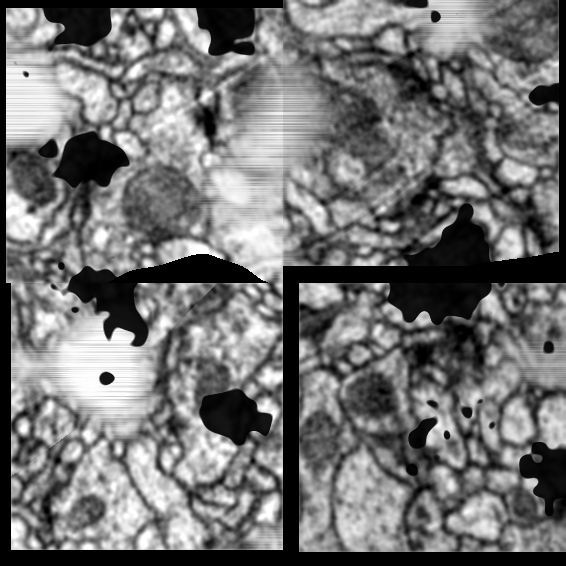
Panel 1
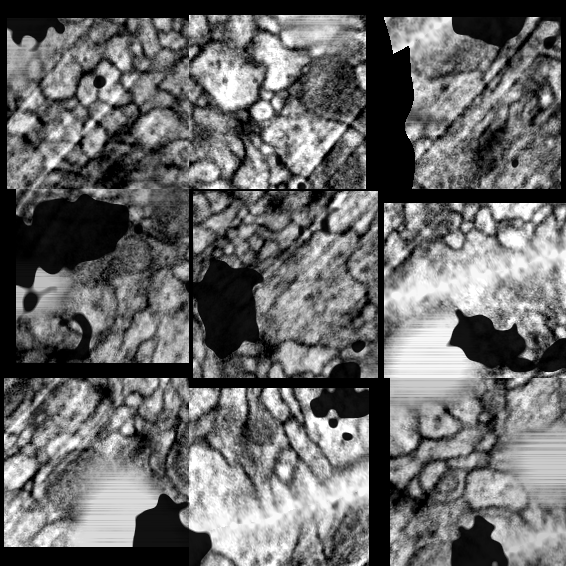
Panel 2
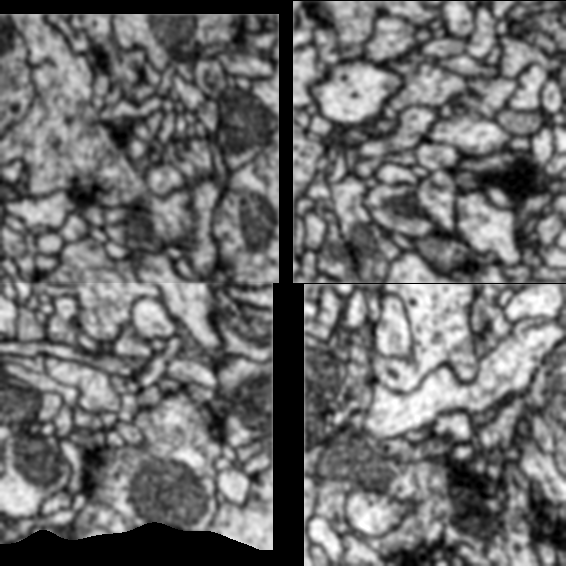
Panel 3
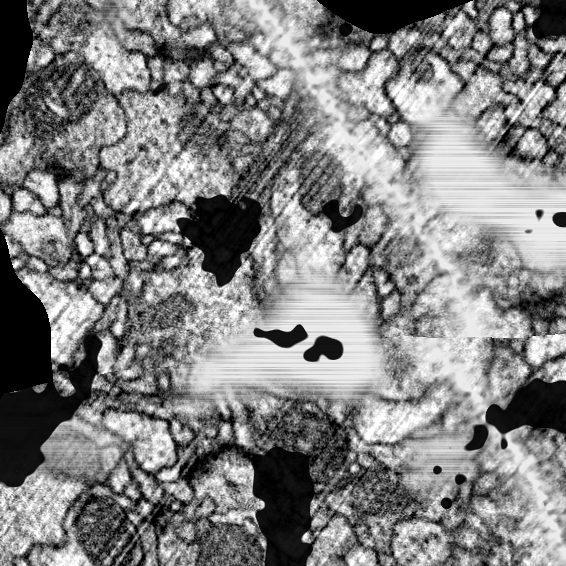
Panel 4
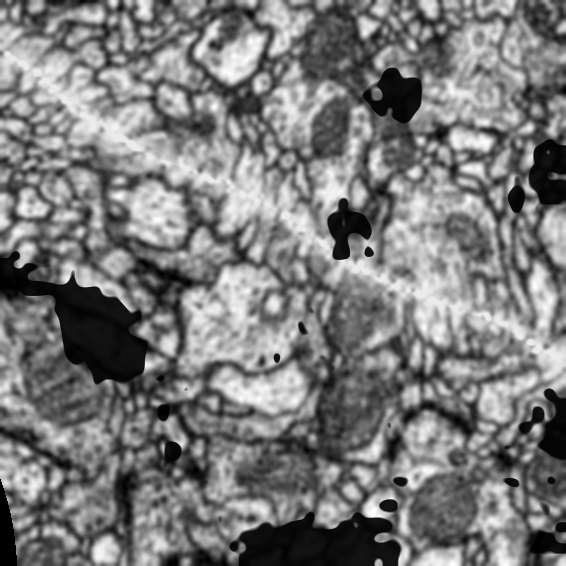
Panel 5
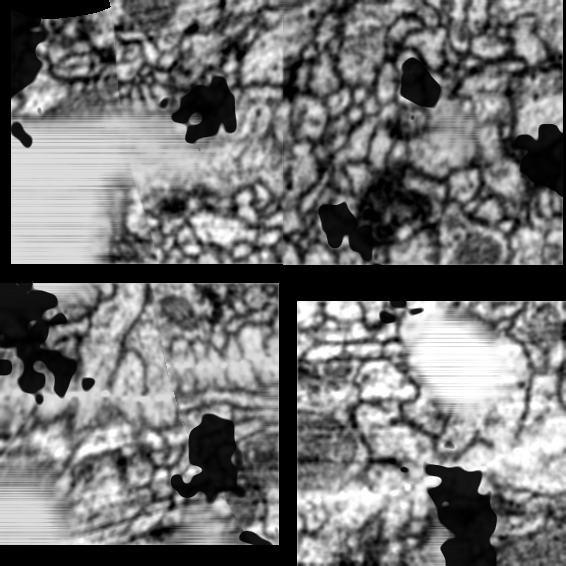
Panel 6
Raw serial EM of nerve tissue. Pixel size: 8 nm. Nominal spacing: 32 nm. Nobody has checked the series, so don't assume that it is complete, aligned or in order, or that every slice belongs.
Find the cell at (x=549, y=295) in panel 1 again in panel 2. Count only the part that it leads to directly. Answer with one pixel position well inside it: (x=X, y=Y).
(x=19, y=123)

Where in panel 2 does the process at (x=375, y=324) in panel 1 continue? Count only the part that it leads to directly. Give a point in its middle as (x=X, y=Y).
(x=183, y=154)

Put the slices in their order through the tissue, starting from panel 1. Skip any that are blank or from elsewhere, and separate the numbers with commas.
1, 6, 3, 2, 5, 4

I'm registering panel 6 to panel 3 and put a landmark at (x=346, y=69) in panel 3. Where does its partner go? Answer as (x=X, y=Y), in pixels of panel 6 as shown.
(x=556, y=71)

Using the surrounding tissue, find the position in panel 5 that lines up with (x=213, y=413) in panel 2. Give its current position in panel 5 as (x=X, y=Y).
(x=248, y=228)

